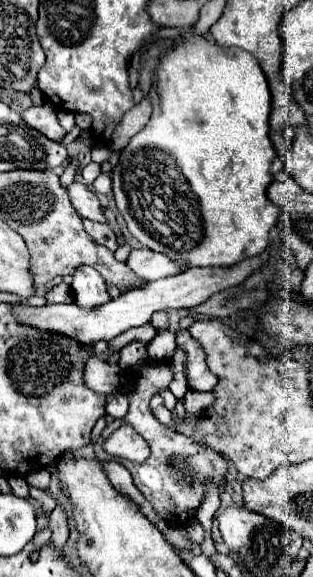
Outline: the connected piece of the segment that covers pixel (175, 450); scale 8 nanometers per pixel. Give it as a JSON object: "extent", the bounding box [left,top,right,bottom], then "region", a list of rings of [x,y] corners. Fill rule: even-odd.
{"extent":[94,361,226,527],"region":[[[146,361],[146,363],[142,363],[142,367],[138,369],[138,375],[136,375],[132,387],[126,391],[126,397],[130,401],[128,415],[122,421],[114,421],[114,423],[104,427],[100,439],[94,445],[94,451],[96,451],[96,459],[100,459],[100,461],[118,461],[118,463],[122,463],[130,471],[130,475],[134,479],[134,485],[152,503],[156,515],[162,521],[166,521],[170,525],[176,525],[176,527],[184,527],[188,523],[188,519],[196,515],[198,505],[200,505],[200,501],[204,497],[204,479],[212,477],[220,487],[224,485],[226,461],[216,451],[198,447],[192,439],[176,433],[174,429],[170,429],[166,425],[162,425],[154,417],[154,413],[150,409],[150,399],[154,395],[162,393],[164,389],[168,389],[172,379],[174,379],[172,363],[168,363],[168,361]],[[122,423],[132,425],[146,439],[146,443],[150,445],[152,453],[150,453],[150,457],[144,463],[134,463],[134,461],[128,461],[128,459],[122,459],[122,457],[108,455],[104,451],[104,447],[102,447],[104,441]]]}

